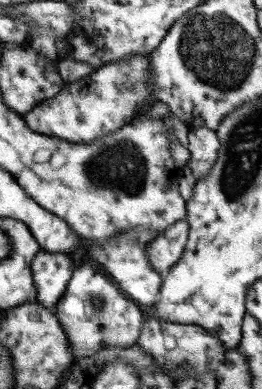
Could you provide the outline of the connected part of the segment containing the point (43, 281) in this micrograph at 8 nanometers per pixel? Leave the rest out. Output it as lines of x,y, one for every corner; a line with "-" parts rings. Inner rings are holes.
41,250
35,254
30,268
36,303
47,309
55,307
65,292
75,263
74,256
66,253

